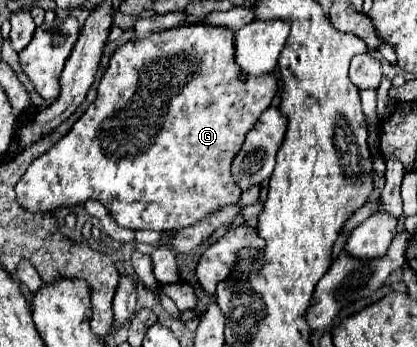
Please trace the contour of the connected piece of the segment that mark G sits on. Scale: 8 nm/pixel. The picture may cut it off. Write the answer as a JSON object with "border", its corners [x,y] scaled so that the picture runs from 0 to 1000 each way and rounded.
{"border":[[[499,69],[422,75],[408,86],[369,92],[341,115],[312,115],[297,133],[288,133],[264,161],[259,202],[249,207],[249,219],[235,242],[230,294],[221,294],[206,311],[206,323],[192,334],[192,346],[173,363],[173,375],[149,403],[139,403],[110,444],[101,444],[86,467],[72,473],[72,484],[62,490],[53,519],[38,530],[38,565],[43,565],[48,594],[62,599],[67,611],[125,611],[134,599],[201,588],[206,576],[225,571],[225,576],[240,576],[254,594],[254,605],[269,617],[269,628],[297,657],[422,669],[432,657],[446,657],[446,651],[484,634],[489,622],[508,617],[518,599],[528,599],[537,588],[566,588],[576,576],[580,548],[556,513],[552,473],[566,455],[566,444],[576,438],[580,409],[585,409],[590,386],[600,380],[600,369],[614,357],[624,329],[652,300],[652,282],[667,271],[667,225],[657,207],[628,213],[628,219],[585,213],[561,173],[561,150],[566,150],[561,144],[561,92],[547,81],[518,81],[518,75],[499,75]]]}

